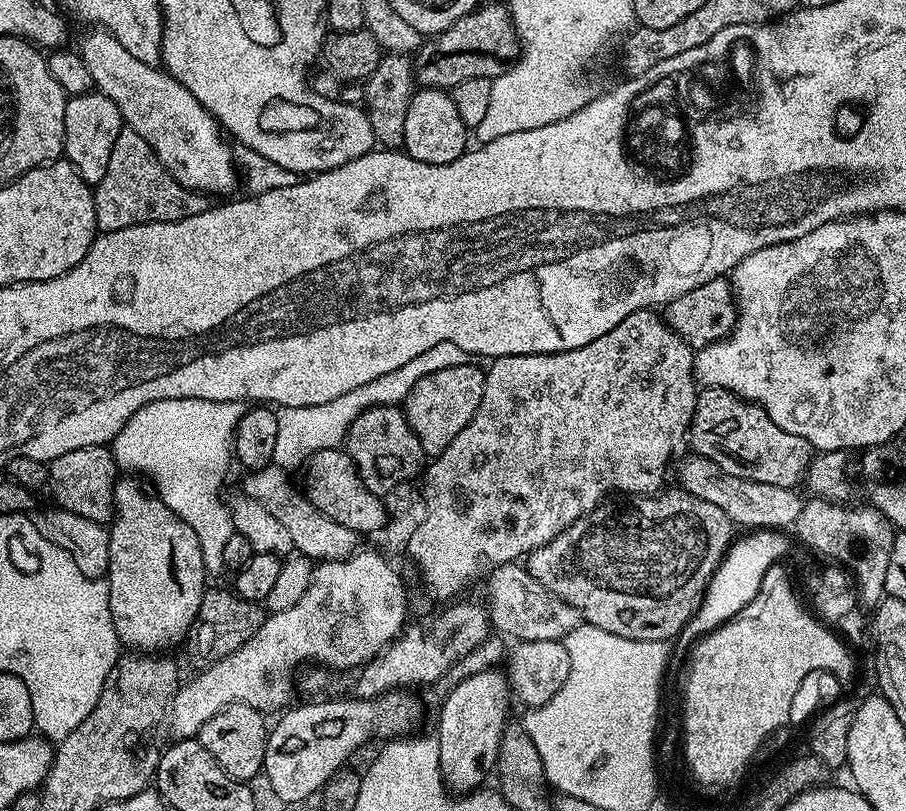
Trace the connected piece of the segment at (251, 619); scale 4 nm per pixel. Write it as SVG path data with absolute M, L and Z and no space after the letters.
M209 587L202 598L202 606L198 606L196 621L188 630L186 637L188 656L197 664L195 666L197 669L203 670L209 664L234 654L238 646L242 646L250 637L258 634L265 619L265 609L257 601L242 598L229 589L227 592L224 588Z

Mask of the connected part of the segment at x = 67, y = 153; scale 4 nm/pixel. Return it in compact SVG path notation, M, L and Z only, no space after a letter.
M95 90L81 96L68 96L66 118L64 119L63 159L74 166L74 170L90 186L95 186L106 178L106 166L110 166L110 150L118 142L120 129L125 127L122 114L110 98Z

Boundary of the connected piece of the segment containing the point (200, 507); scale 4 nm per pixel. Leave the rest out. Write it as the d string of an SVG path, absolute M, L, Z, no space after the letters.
M166 398L150 402L130 417L126 426L118 430L110 445L117 469L129 468L132 471L129 473L139 474L141 477L149 476L153 484L151 487L160 501L170 510L174 510L174 514L178 514L178 518L182 518L182 522L186 522L190 530L194 530L194 534L198 534L204 571L209 577L225 571L222 553L225 552L226 542L234 532L232 513L226 500L224 504L223 498L220 497L219 488L228 472L228 463L233 463L232 440L236 436L236 426L245 410L245 405L239 400L214 402L202 398Z

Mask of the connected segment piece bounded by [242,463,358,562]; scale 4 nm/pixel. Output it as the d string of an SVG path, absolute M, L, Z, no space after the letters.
M271 463L264 468L249 471L244 480L243 495L254 498L254 502L262 502L278 522L290 534L293 549L299 555L307 556L313 562L326 560L344 560L357 551L358 533L346 530L346 526L334 522L334 518L326 518L322 510L318 510L299 487L292 485L293 477L277 464Z

